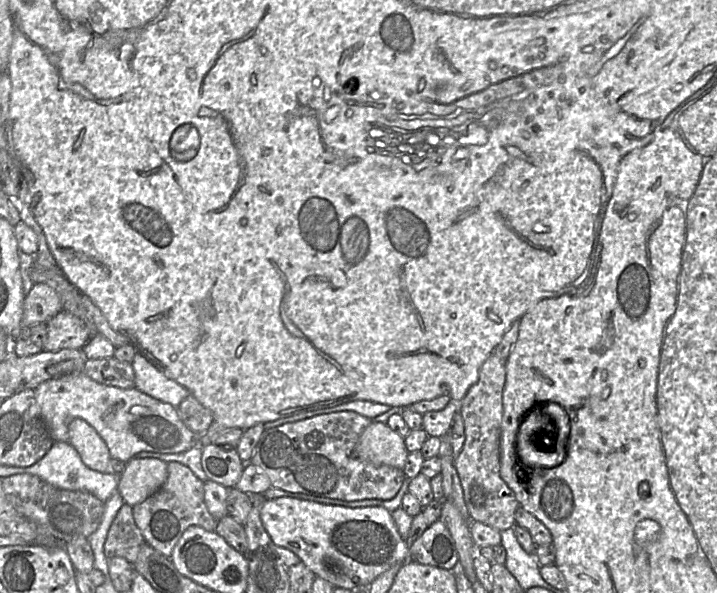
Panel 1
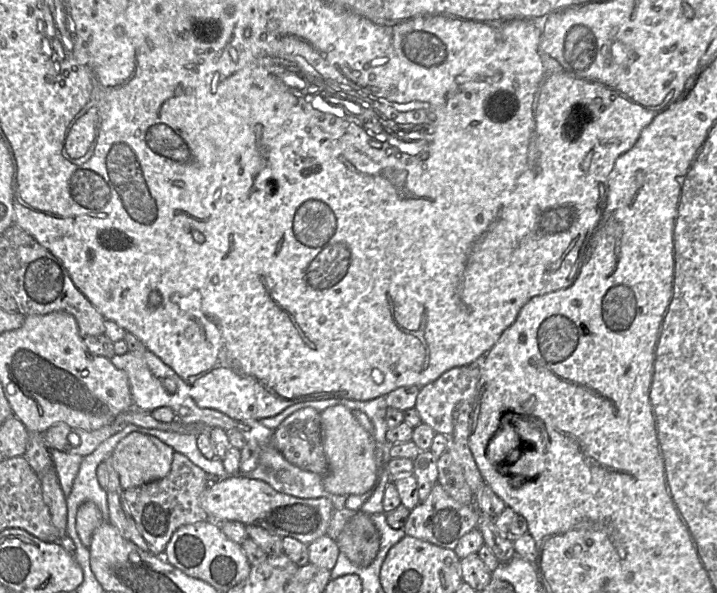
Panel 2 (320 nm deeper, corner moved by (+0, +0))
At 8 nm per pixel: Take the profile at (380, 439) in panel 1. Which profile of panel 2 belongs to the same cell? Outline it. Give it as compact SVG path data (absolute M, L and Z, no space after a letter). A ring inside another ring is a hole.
M345 406L329 407L320 416L323 448L328 461L328 471L322 476L324 489L335 495L361 495L372 490L378 481L382 460L382 450L373 435L360 425Z

